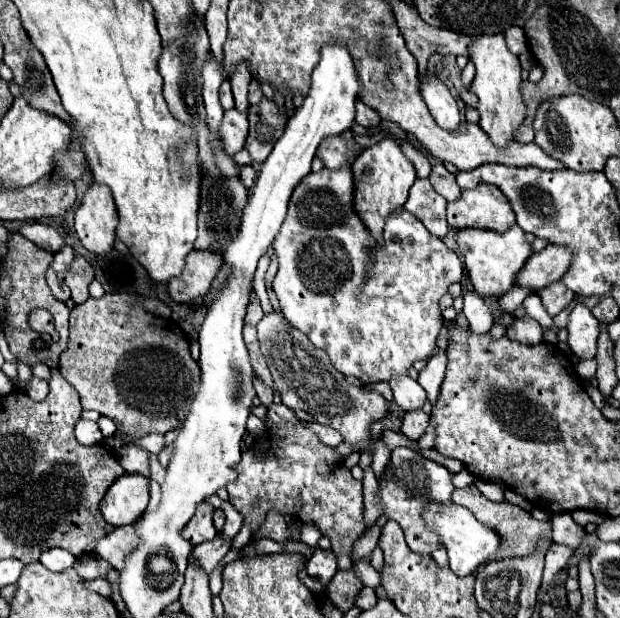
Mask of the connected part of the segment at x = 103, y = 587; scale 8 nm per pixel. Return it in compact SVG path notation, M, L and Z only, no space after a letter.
M94 579L94 581L84 581L88 591L100 593L102 597L110 597L110 583L106 579Z

